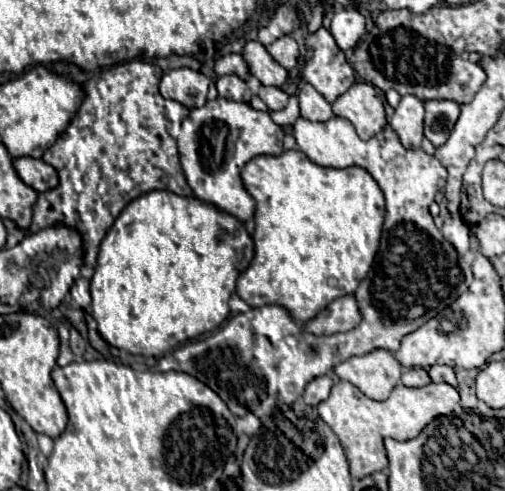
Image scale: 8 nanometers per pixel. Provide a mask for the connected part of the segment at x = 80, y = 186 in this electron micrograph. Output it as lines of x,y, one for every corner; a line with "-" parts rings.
141,60
117,64
91,76
83,84
83,102
79,110
55,140
55,144
43,154
43,160
57,168
59,174
59,186
55,192
61,198
61,224
67,224
83,234
85,266
95,264
105,232
113,226
113,220
119,216
125,204
129,204
129,200
135,200
137,196
151,190
169,190
177,192
179,196
191,194
177,150
181,122
189,116
189,110
175,100
165,100
159,94
161,76
163,70
159,66

